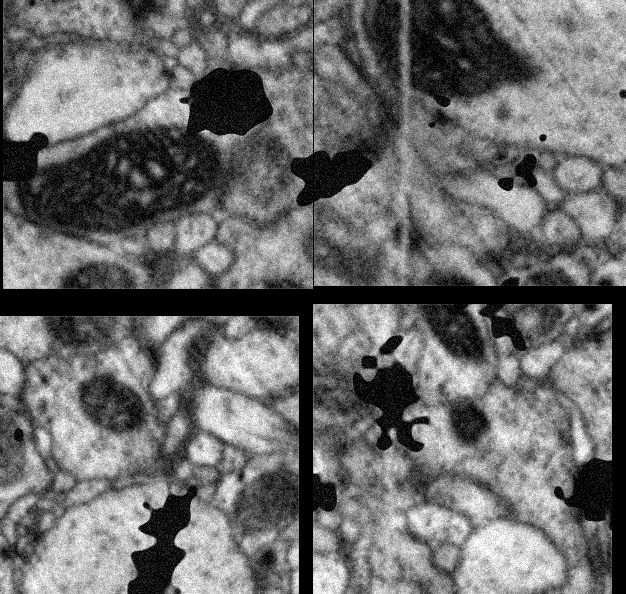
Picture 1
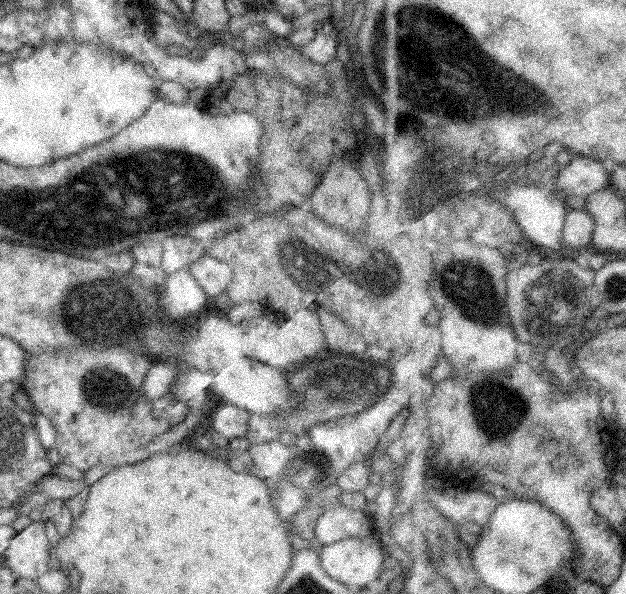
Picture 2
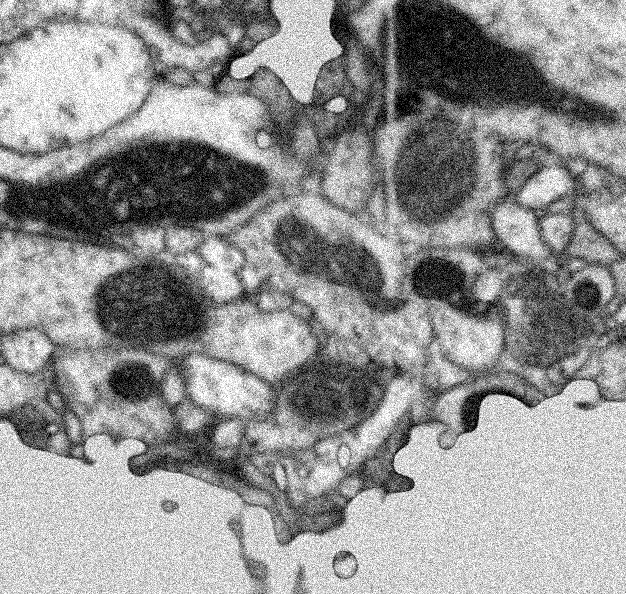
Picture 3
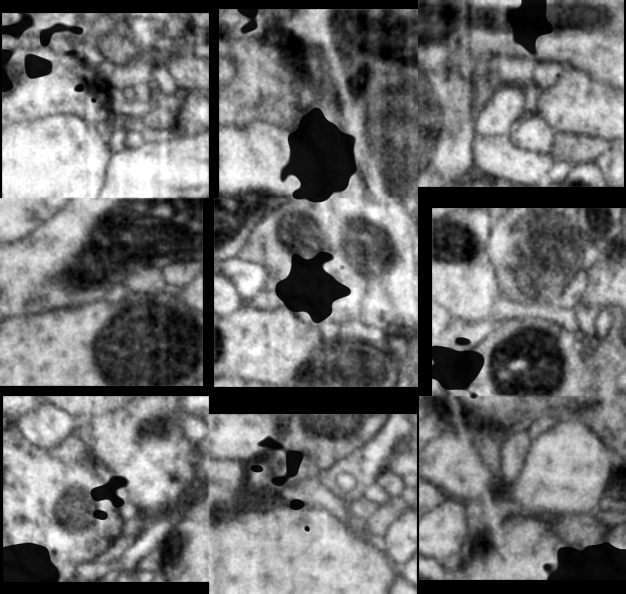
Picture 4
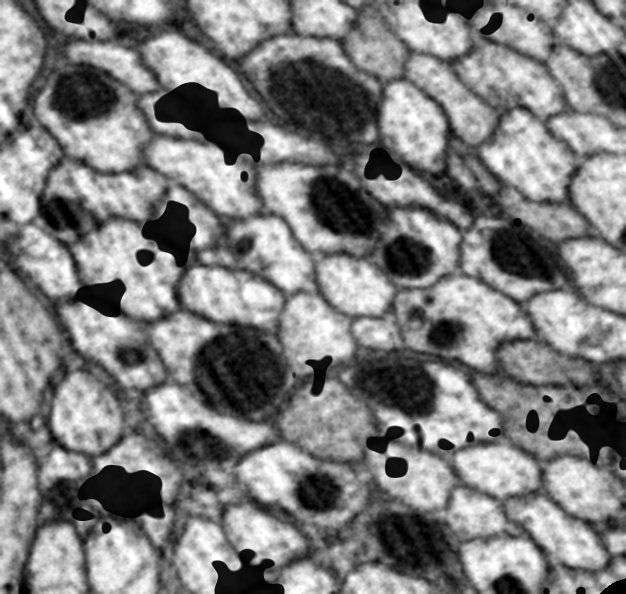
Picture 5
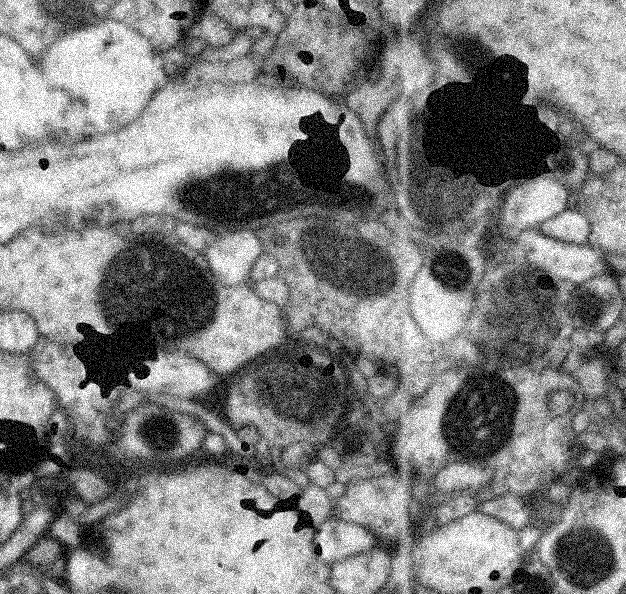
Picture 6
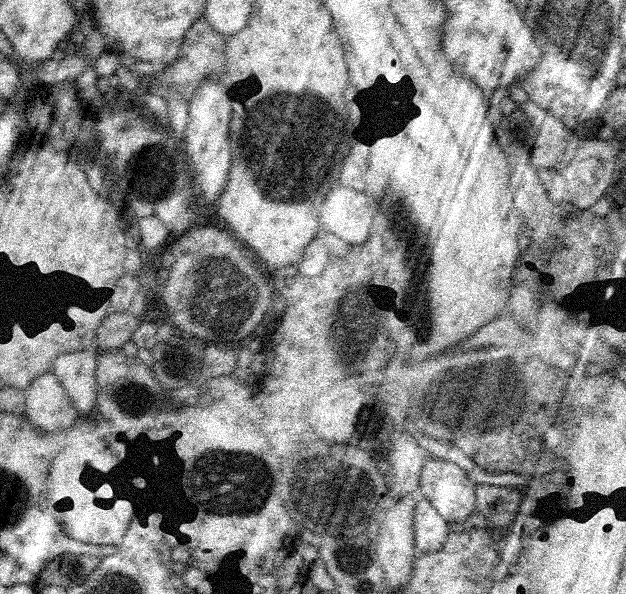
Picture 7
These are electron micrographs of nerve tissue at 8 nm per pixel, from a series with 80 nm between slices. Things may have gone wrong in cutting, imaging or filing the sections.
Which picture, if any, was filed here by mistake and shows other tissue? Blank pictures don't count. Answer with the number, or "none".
5

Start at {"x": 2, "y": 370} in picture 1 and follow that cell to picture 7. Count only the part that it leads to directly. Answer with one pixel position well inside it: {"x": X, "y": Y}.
{"x": 228, "y": 7}

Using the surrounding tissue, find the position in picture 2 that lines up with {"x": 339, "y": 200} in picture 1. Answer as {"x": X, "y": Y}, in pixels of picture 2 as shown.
{"x": 326, "y": 222}

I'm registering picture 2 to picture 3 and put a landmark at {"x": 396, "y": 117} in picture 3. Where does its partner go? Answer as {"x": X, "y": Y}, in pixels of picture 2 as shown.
{"x": 397, "y": 130}

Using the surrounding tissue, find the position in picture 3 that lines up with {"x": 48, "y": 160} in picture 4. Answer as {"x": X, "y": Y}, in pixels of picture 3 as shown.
{"x": 97, "y": 66}

